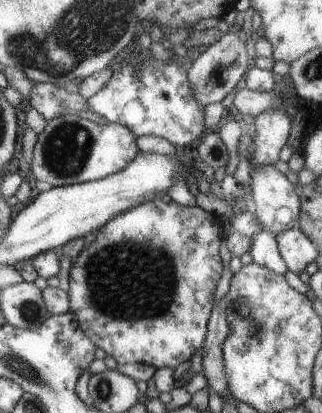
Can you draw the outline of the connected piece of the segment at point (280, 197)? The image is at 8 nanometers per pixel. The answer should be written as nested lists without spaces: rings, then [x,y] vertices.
[[[274,164],[253,165],[252,174],[254,175],[253,209],[259,214],[260,220],[266,227],[265,230],[278,235],[283,231],[300,227],[302,217],[302,196],[299,186],[293,185],[291,179]]]

